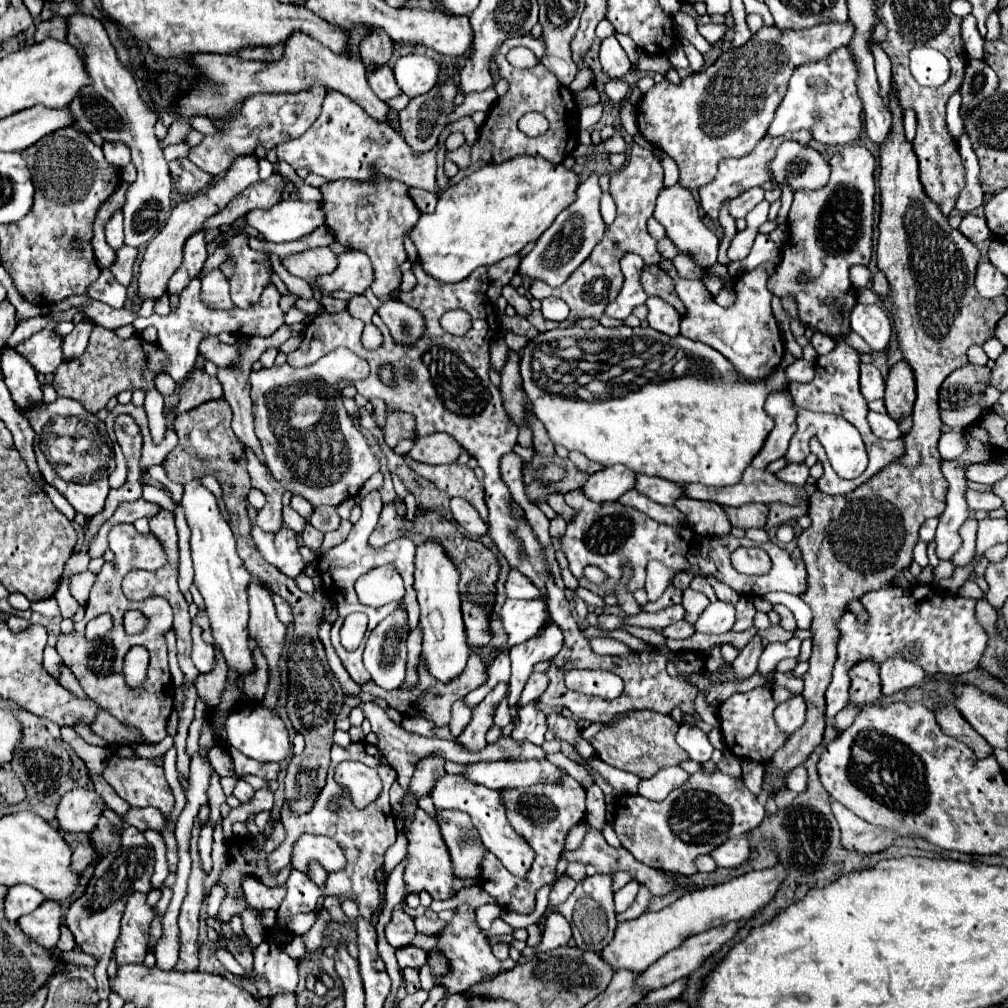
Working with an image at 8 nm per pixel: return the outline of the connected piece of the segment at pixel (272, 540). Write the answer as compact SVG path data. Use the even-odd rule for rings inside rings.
M253 525L251 537L253 537L253 543L255 543L259 555L267 563L275 565L281 573L287 577L293 577L293 579L303 573L305 563L299 553L297 534L294 530L282 527L278 533L272 534L265 533L257 525Z

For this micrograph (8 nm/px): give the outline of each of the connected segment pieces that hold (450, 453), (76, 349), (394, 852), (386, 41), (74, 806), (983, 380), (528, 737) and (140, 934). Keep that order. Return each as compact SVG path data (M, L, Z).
M433 433L423 439L415 439L415 447L409 455L415 461L439 465L439 463L453 463L463 453L463 447L447 433Z
M77 323L75 329L67 337L63 337L63 355L65 355L67 361L83 355L91 329L93 329L91 323Z
M399 833L397 835L397 843L385 853L385 869L387 869L387 875L393 873L393 869L403 861L403 855L407 853L407 837L405 833Z
M371 27L361 39L361 59L367 63L367 69L377 67L379 63L389 63L391 59L391 37L383 27Z
M75 789L63 795L57 805L57 823L59 833L89 833L101 813L103 813L103 799L95 791L89 789Z
M967 363L955 369L941 385L939 407L941 409L963 409L979 403L991 379L989 367Z
M529 703L519 709L519 721L513 727L511 737L515 741L543 741L543 735L547 731L545 715L535 707L535 703Z
M135 891L125 907L121 919L121 935L115 945L117 965L143 963L149 943L149 927L155 917L155 909L147 903L147 895Z

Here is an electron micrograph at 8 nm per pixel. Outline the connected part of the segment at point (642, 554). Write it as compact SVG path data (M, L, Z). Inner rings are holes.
M581 489L577 491L569 491L565 493L565 503L577 511L575 519L571 523L567 523L567 529L561 537L561 545L563 545L563 553L569 559L569 571L577 577L579 585L589 589L603 598L605 595L613 595L615 587L621 579L619 567L629 561L633 565L633 577L627 583L627 591L635 593L637 589L645 587L645 567L649 559L659 559L661 563L669 565L669 567L677 567L681 571L689 571L693 557L685 557L689 553L689 545L683 547L681 539L685 537L687 529L683 527L669 527L669 525L659 525L657 521L649 519L647 515L643 515L641 511L635 511L631 507L623 507L617 501L609 501L609 503L593 503L589 501ZM675 539L677 539L677 547L675 547ZM585 565L597 565L601 567L607 575L609 575L609 583L603 587L591 585L585 577L583 577L583 567Z

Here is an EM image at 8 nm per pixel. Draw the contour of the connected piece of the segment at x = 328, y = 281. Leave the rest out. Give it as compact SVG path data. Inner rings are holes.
M345 251L337 255L337 269L327 275L319 275L313 283L315 291L337 291L343 289L347 293L363 295L365 289L371 285L373 269L367 255L357 251Z

